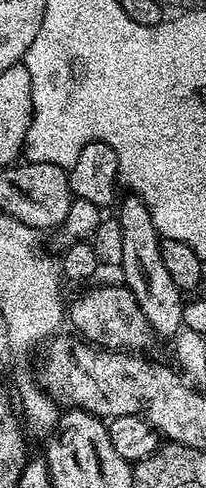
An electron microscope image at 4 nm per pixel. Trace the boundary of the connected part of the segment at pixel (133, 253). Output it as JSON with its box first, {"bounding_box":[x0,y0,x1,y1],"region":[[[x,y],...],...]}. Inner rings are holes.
{"bounding_box":[115,195,186,338],"region":[[[126,195],[126,200],[120,201],[121,209],[115,212],[115,217],[123,232],[123,258],[119,272],[125,275],[124,287],[131,289],[135,294],[135,302],[139,302],[139,310],[143,310],[143,318],[147,318],[158,337],[172,338],[183,327],[183,310],[186,301],[179,286],[171,279],[167,266],[163,266],[161,253],[160,232],[155,230],[153,212],[147,210],[145,203],[137,196]],[[182,299],[182,300],[181,300]]]}

